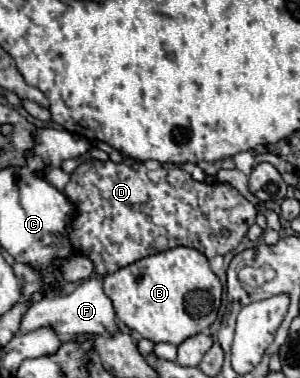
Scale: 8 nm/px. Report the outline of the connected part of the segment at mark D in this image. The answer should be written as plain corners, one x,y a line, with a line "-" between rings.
124,157
122,163
112,161
86,161
74,173
68,185
64,187
64,195
76,205
76,217
70,229
70,241
80,255
86,255
94,261
96,273
108,275
126,267
142,257
184,245
198,249
208,259
214,255
226,255
234,251
244,239
250,225
256,221
256,205
242,197
228,183
198,183
180,167
170,167
164,175
164,167
150,171
144,163

